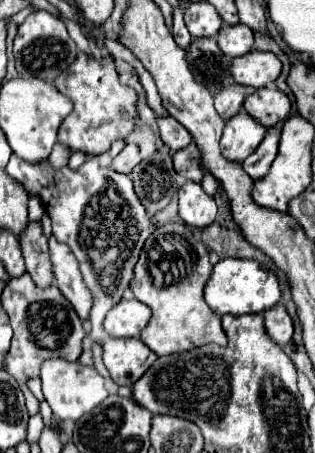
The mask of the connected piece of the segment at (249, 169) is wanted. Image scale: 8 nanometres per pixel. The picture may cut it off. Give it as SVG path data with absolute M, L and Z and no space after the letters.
M268 133L264 137L264 141L258 145L258 149L250 157L246 157L242 165L244 165L246 173L254 181L262 179L268 173L274 157L276 157L276 153L278 153L278 135L276 133Z

